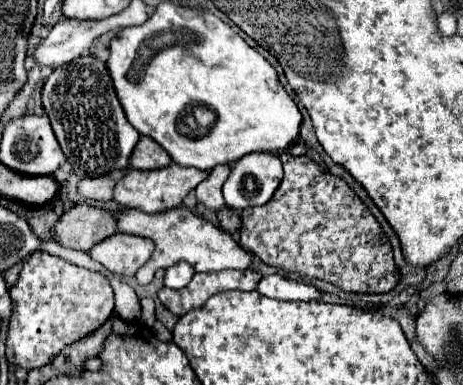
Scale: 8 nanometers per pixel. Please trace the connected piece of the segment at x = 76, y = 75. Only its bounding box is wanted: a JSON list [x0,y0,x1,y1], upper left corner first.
[42,55,140,179]

